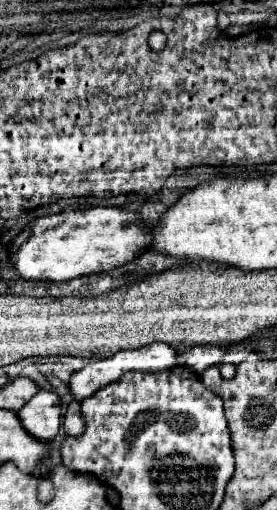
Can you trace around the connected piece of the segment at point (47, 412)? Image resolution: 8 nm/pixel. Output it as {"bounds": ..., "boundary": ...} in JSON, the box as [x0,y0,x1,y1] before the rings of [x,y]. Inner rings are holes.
{"bounds":[18,390,64,440],"boundary":[[[40,390],[24,408],[18,412],[24,428],[38,440],[52,440],[64,420],[64,410],[56,392]]]}

